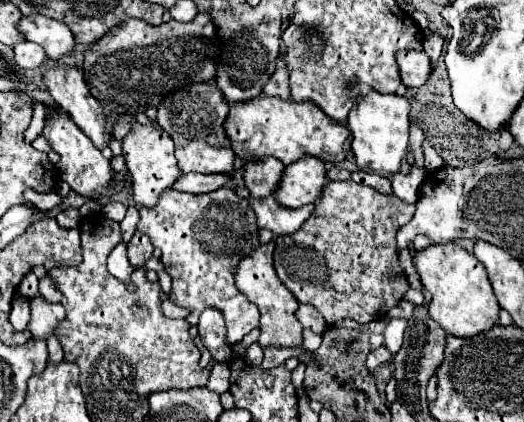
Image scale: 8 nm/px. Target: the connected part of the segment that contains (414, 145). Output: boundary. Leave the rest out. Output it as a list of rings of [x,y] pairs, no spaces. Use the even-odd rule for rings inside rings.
[[[411,122],[409,149],[414,155],[415,165],[419,168],[422,168],[423,170],[426,170],[426,168],[424,168],[424,154],[421,148],[425,136],[422,133],[422,130],[419,128],[419,126],[414,124],[416,123]]]

